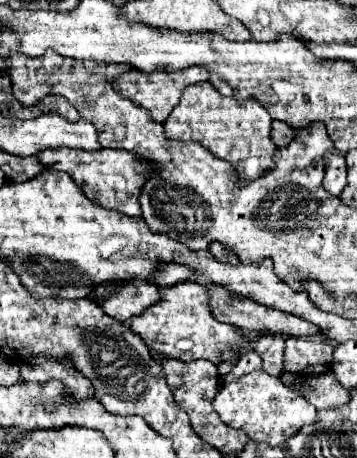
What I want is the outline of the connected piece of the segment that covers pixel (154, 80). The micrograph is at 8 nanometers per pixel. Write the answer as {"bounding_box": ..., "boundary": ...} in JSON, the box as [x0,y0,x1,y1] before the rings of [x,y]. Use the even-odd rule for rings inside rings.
{"bounding_box":[112,66,208,124],"boundary":[[[192,66],[192,68],[184,68],[184,70],[176,70],[176,72],[154,70],[150,74],[130,68],[124,74],[120,74],[116,80],[112,80],[112,86],[114,86],[114,90],[120,96],[124,96],[124,98],[132,100],[136,106],[148,110],[148,114],[150,114],[150,118],[154,122],[162,124],[170,116],[172,108],[178,106],[180,96],[182,96],[182,90],[186,86],[190,86],[190,84],[198,84],[198,82],[204,82],[204,80],[208,80],[208,70],[206,68],[200,68],[200,66]]]}

